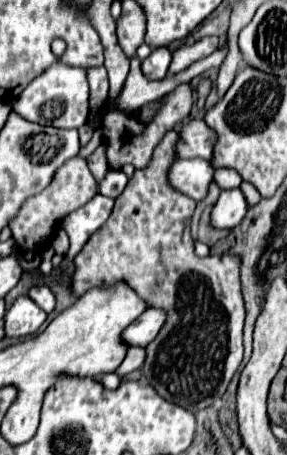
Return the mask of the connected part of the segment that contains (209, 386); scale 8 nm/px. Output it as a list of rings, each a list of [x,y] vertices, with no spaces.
[[[170,130],[164,134],[162,142],[154,148],[150,166],[136,170],[128,180],[124,192],[116,198],[110,218],[100,226],[84,248],[74,258],[72,274],[72,292],[80,298],[90,288],[114,286],[126,282],[146,304],[148,308],[158,308],[166,312],[166,322],[154,342],[146,348],[144,374],[150,386],[168,402],[174,402],[190,412],[204,410],[222,398],[226,386],[230,384],[234,372],[242,362],[242,326],[244,326],[244,298],[240,290],[240,266],[238,256],[206,256],[200,258],[192,252],[190,236],[190,218],[196,208],[196,202],[168,184],[168,168],[176,160],[174,142],[178,132]]]

